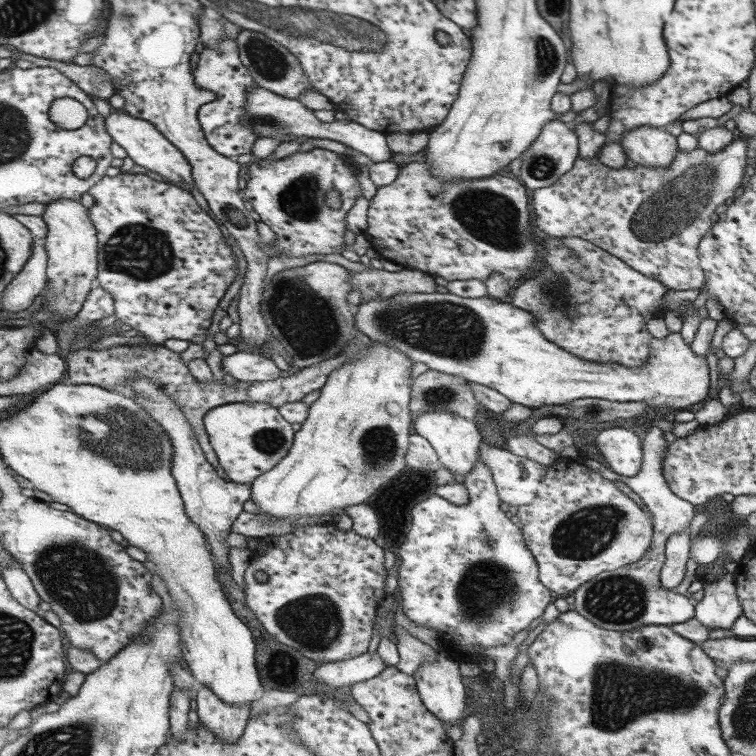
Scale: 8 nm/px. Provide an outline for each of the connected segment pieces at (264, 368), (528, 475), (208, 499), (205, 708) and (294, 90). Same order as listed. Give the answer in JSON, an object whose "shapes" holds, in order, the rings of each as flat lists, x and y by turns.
{"shapes":[[[240,351,225,357,222,369,238,380,264,382,276,380,283,370,278,368,268,353,250,353]],[[486,446,481,461,493,471,494,482,502,502,510,506,530,506,540,498,538,486,542,486,547,470,540,462,522,458,507,448]],[[134,377,129,385,136,391,135,398,174,439,177,453,174,457,174,474,177,474,178,484,181,486,181,494,185,499,186,509,190,518,202,528,207,537,212,541,216,562,220,568,232,574,230,564,230,548,228,540,231,530,240,514,244,512,246,502,253,497,252,486,239,482,225,480,215,466,210,464,206,451,197,437,196,428,184,412,183,406,166,392,166,389,148,377]],[[200,686,198,714,200,721,224,742,234,744,247,733,250,705,234,705,220,698,209,686]],[[244,29,238,36,238,43,241,47,242,61,245,66,250,67,250,77,260,88,288,99,298,99,300,95,304,95,304,91,313,88,310,80,304,76,305,72,300,66,298,58,291,54,281,43,249,29]]]}

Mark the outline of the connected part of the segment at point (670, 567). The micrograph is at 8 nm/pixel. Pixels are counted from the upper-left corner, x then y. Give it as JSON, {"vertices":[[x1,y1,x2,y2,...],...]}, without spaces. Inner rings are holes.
{"vertices":[[690,530,668,536,665,543,664,567,659,576,662,588,676,588,683,581,690,544]]}

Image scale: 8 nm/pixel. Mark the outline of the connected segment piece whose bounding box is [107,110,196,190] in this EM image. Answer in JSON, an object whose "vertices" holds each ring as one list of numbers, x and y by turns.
{"vertices":[[118,110,107,117,108,129,113,134,115,142,126,148,129,157,136,164,167,178,170,183,190,190,190,186,196,186,193,175,193,164,184,155,184,152,176,146,153,122,143,118,136,118,126,110]]}

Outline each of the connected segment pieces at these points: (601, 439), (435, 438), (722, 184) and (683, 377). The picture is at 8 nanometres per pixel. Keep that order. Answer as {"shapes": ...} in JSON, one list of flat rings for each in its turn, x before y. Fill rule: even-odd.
{"shapes":[[[611,427,596,433,600,454,610,464,609,474,618,477,636,476,644,464,644,442,632,429]],[[450,411,423,412,418,415,414,430,420,436,427,438,434,447,440,462,444,468,449,468,452,472,470,474,478,461,478,446,482,442,482,436,474,424,474,420,458,416]],[[740,139,732,141,728,146,725,146,715,153,710,153,699,146,694,150,678,153,672,166,658,169,646,168,646,166,614,169,613,167,608,167,600,163,598,159,584,160,584,158,580,158,573,169,571,169,565,176,562,176,560,180,556,181,553,185,538,188,534,191,533,207,535,226,540,230,542,235,550,235,555,238,576,236,578,238,589,239,590,242,596,243,605,251,609,251,610,254,617,255,619,259,623,259,626,263,629,263,631,267,634,267,634,270,641,271,642,274,649,275,650,278,658,279,664,286,667,286,670,291,694,289,701,291,702,286,706,286,706,281,708,280,705,267,701,265,701,240,705,234,713,228,714,223,718,222,718,217,722,214,722,206,726,206,726,202,730,202,730,198,738,198,738,190,742,190,742,187,746,186,747,176,745,175,745,171,749,161,748,152,748,142],[608,177,612,177,615,180,615,186,613,186,613,188,607,188,605,185,605,180]],[[399,293,390,298,361,302,355,312,355,328,371,340,388,342,409,355,414,362,424,362,430,369,460,376,503,394,516,404,537,408,544,404,567,404,578,398,601,398,614,402,645,402,649,407,678,411,708,398,709,371,704,355,686,344,680,333,670,333,664,339,654,337,646,364,638,368,618,362,590,362,578,358,552,343,537,326,536,317,512,302,499,302,490,296,462,298,454,294]]]}

